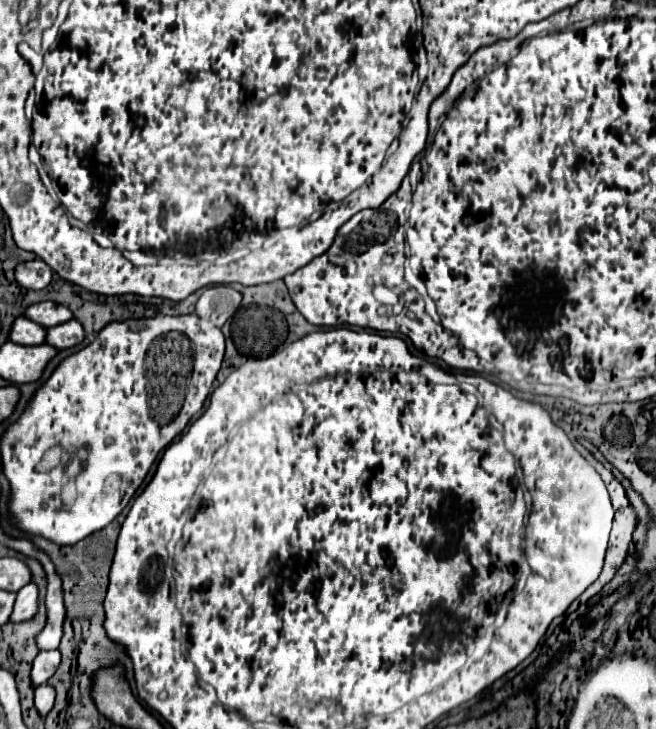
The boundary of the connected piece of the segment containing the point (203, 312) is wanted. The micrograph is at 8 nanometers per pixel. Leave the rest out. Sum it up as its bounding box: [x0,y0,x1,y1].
[196,285,242,327]

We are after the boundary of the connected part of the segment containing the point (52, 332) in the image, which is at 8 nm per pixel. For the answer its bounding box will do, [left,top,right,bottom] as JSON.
[46,319,84,349]

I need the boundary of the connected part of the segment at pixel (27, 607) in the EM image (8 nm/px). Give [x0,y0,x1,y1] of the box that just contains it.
[10,583,38,623]

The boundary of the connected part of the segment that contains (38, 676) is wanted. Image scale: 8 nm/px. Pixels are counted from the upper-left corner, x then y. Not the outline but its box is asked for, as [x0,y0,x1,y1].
[30,649,60,687]

